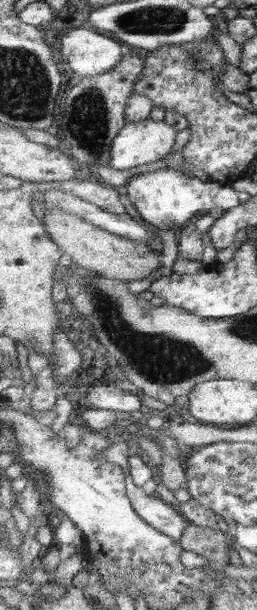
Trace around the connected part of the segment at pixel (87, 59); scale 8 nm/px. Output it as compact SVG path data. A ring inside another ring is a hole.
M89 25L69 31L60 39L60 53L79 75L98 76L117 67L129 48Z

